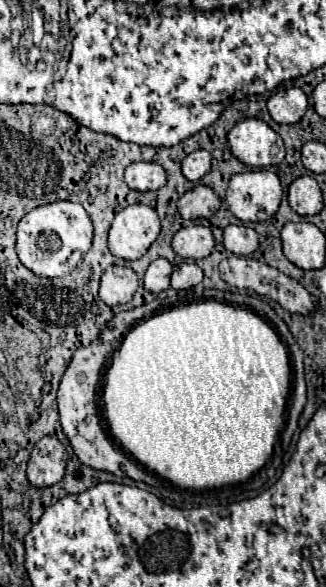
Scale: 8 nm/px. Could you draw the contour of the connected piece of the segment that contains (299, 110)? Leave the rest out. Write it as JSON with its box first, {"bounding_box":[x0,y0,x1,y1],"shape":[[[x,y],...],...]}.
{"bounding_box":[268,86,308,124],"shape":[[[284,86],[268,98],[268,112],[278,124],[298,122],[308,106],[306,94],[298,86]]]}

